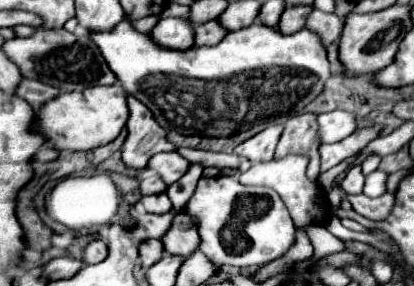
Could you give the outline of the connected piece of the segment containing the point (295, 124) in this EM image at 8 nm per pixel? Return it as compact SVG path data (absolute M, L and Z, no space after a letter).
M302 113L302 115L294 115L286 121L284 133L276 147L276 157L286 157L292 153L308 155L310 157L308 177L316 181L318 173L320 173L318 147L320 147L320 137L318 137L316 113Z

